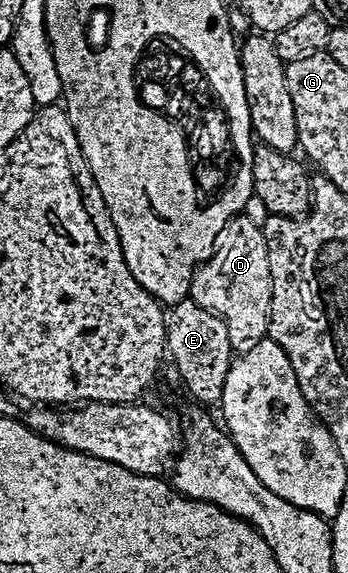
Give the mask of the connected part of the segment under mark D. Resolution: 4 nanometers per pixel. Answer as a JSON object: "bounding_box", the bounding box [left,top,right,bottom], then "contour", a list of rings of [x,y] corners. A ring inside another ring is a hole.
{"bounding_box":[190,216,272,351],"contour":[[[247,216],[231,218],[222,228],[212,257],[193,272],[190,297],[224,319],[233,351],[246,351],[265,337],[272,313],[272,277],[262,227]]]}

